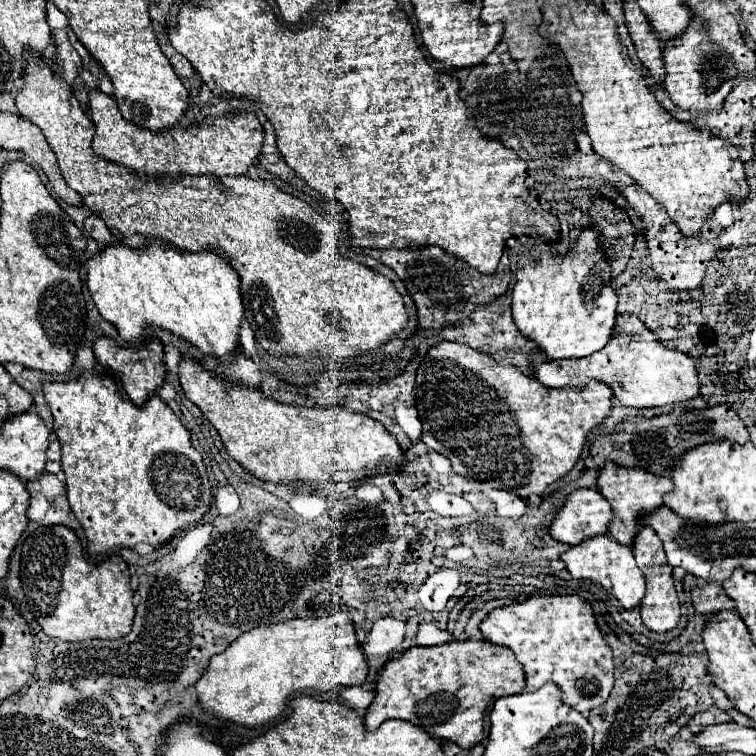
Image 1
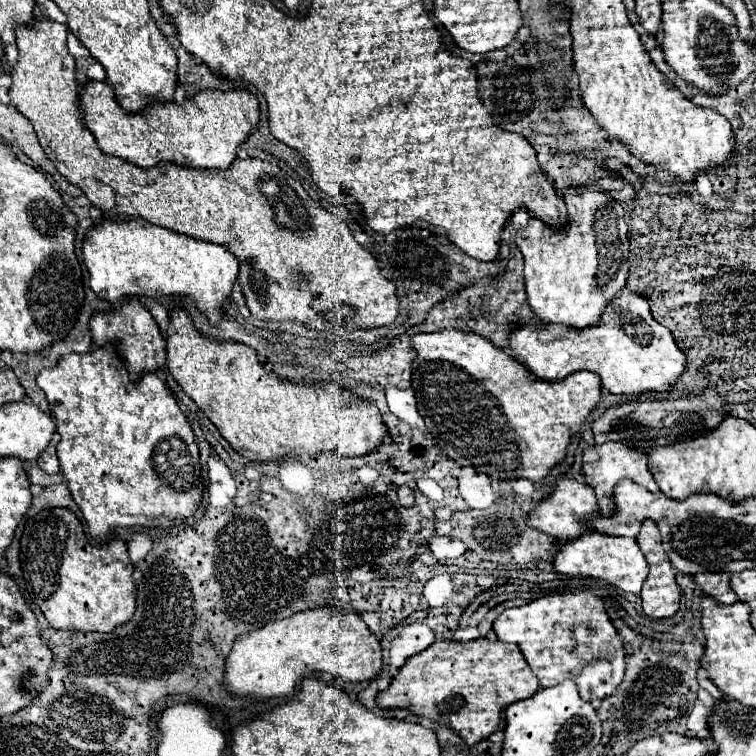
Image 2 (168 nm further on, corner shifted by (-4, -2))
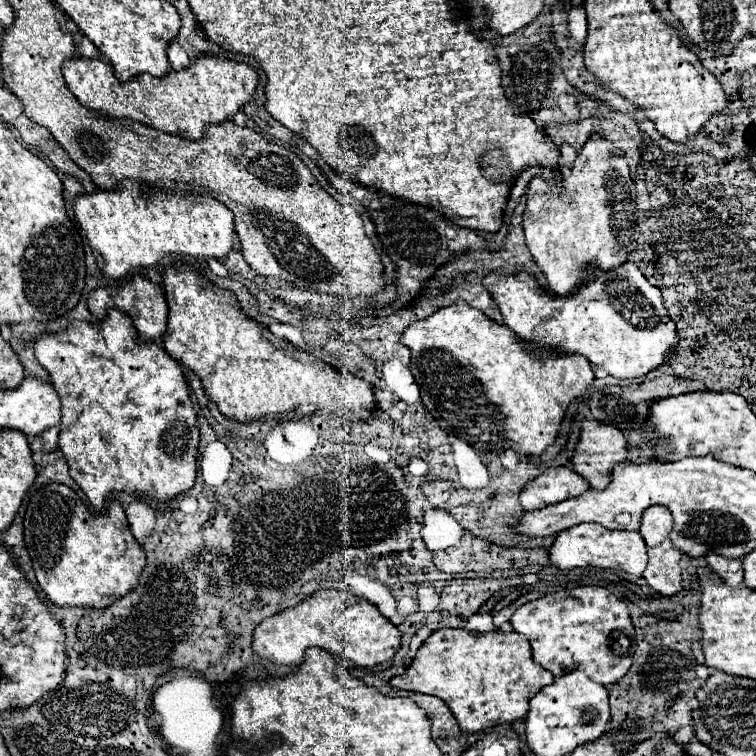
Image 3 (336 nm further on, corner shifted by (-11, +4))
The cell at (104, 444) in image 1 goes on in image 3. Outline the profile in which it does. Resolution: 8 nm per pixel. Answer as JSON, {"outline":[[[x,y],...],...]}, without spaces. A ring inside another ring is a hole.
{"outline":[[[110,308],[106,318],[98,322],[74,320],[64,330],[40,334],[34,344],[34,354],[48,370],[62,400],[58,448],[70,466],[70,476],[96,510],[104,508],[108,494],[114,490],[140,492],[166,502],[192,488],[200,432],[182,364],[156,342],[140,340],[126,312]]]}

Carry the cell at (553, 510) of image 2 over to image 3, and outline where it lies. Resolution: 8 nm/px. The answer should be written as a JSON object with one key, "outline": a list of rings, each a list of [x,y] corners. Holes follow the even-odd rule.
{"outline":[[[548,468],[534,480],[524,484],[524,488],[520,490],[520,504],[522,510],[538,510],[548,504],[576,498],[588,488],[588,482],[572,468]]]}

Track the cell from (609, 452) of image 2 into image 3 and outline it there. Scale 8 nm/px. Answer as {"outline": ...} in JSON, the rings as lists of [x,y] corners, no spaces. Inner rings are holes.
{"outline":[[[584,420],[580,424],[580,438],[576,442],[576,450],[570,460],[572,460],[574,470],[588,480],[590,488],[604,490],[610,482],[610,468],[614,464],[626,462],[626,454],[628,454],[628,444],[618,428],[598,422],[598,420]]]}

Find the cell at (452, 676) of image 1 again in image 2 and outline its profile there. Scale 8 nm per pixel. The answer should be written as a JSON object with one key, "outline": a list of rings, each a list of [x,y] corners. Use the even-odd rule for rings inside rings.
{"outline":[[[487,638],[471,640],[471,642],[455,642],[455,640],[437,640],[427,650],[407,658],[407,662],[399,668],[397,676],[389,684],[387,690],[377,694],[377,706],[381,710],[407,710],[417,716],[421,722],[435,722],[449,726],[455,730],[467,746],[475,746],[477,742],[489,738],[495,730],[503,726],[503,712],[509,704],[517,700],[525,700],[533,696],[539,688],[537,676],[531,672],[523,654],[515,644],[507,642],[489,642]]]}

